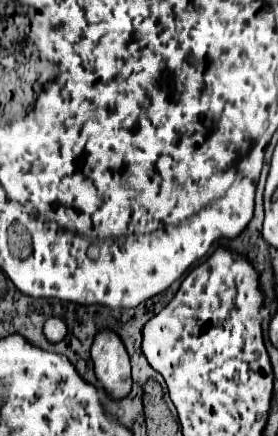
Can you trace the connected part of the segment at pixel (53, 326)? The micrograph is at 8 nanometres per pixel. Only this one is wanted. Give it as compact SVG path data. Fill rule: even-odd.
M54 317L54 319L46 321L42 331L44 331L44 337L50 343L58 343L58 341L62 341L66 337L66 323L60 317Z

